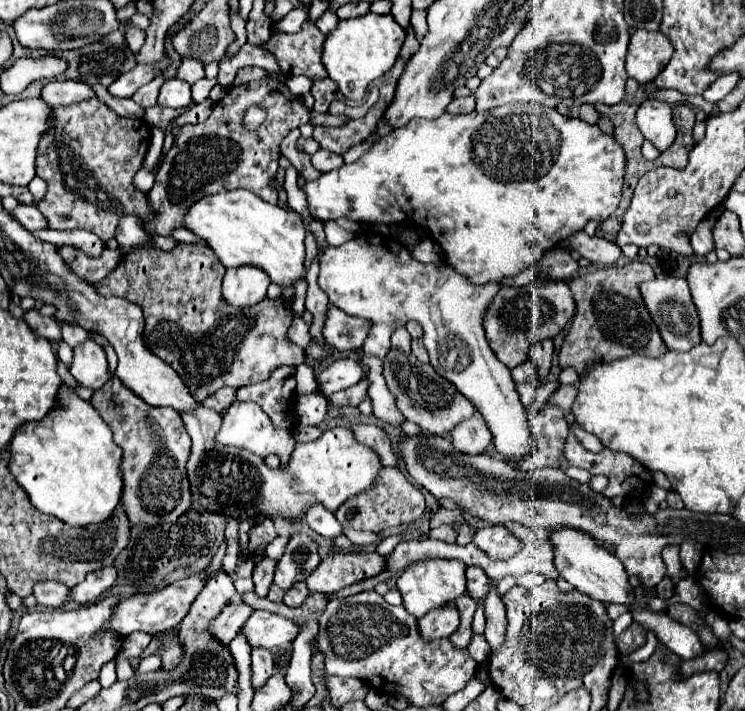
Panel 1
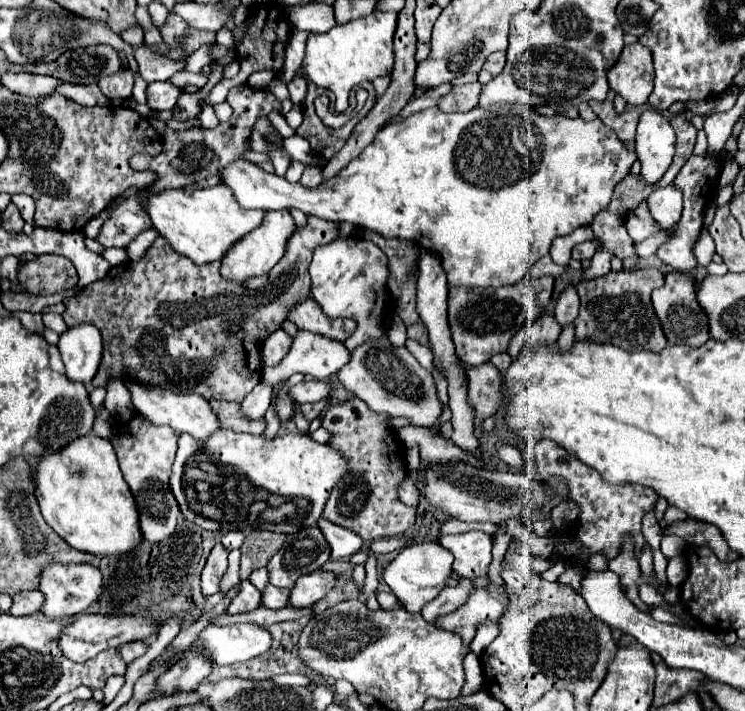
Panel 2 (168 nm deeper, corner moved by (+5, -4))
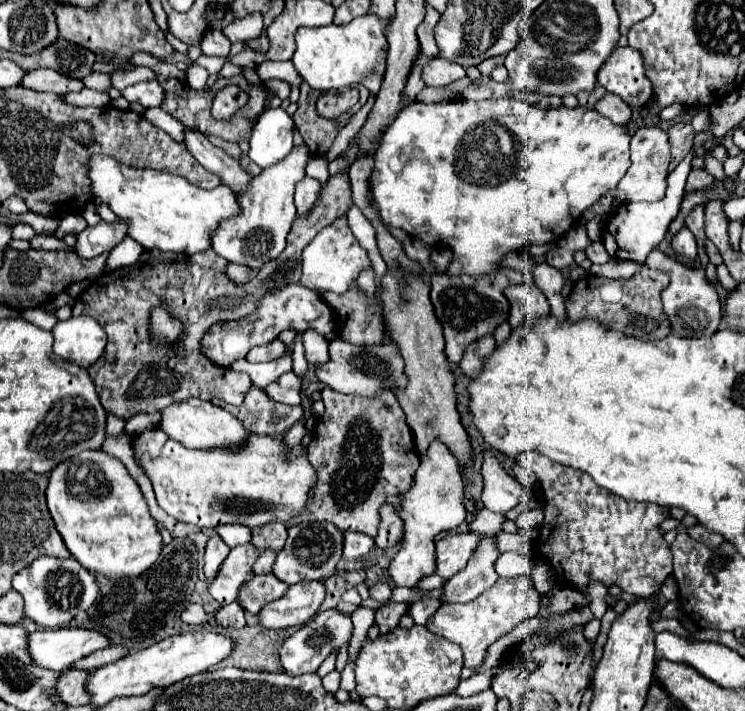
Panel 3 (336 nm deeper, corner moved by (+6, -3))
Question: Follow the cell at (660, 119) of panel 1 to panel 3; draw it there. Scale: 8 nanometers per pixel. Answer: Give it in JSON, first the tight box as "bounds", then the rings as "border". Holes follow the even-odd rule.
{"bounds":[617,126,671,202],"border":[[[643,126],[637,130],[637,134],[631,138],[631,168],[627,170],[625,178],[617,184],[617,198],[621,202],[633,202],[633,200],[661,200],[665,194],[665,178],[669,174],[669,158],[671,158],[671,146],[669,136],[659,126]]]}

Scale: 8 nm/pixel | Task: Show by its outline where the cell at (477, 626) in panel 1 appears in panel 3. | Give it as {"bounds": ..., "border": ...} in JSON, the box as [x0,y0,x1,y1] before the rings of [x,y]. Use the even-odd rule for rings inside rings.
{"bounds":[496,531,532,554],"border":[[[499,531],[496,535],[497,549],[500,554],[507,552],[512,548],[512,551],[518,551],[523,554],[529,554],[532,550],[532,544],[524,541],[517,533],[506,533]]]}

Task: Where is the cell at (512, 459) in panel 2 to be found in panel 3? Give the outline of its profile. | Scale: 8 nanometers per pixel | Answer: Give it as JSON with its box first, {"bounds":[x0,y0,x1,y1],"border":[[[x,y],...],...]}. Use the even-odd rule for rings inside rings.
{"bounds":[483,452,523,514],"border":[[[483,452],[483,506],[491,512],[507,514],[519,504],[523,494],[521,484],[511,478],[499,464],[493,452]]]}

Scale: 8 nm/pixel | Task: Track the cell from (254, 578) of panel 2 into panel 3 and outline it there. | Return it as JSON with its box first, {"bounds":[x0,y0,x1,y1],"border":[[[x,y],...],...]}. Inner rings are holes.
{"bounds":[253,552,275,574],"border":[[[265,552],[257,558],[257,562],[253,564],[253,572],[255,574],[271,574],[271,568],[273,568],[273,562],[275,562],[275,554],[273,552]]]}

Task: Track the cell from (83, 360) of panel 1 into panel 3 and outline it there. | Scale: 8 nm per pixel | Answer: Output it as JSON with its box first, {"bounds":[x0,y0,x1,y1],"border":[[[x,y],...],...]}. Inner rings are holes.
{"bounds":[53,316,107,370],"border":[[[73,316],[65,322],[57,322],[53,338],[53,352],[83,370],[91,368],[93,362],[101,358],[107,342],[105,330],[101,330],[99,322],[89,316]]]}

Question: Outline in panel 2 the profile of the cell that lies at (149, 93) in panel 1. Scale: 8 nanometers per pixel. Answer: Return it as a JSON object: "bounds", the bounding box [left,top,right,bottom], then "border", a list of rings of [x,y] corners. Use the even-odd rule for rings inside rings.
{"bounds":[134,47,184,83],"border":[[[138,47],[134,51],[134,57],[138,61],[140,67],[140,75],[144,77],[144,81],[152,83],[152,81],[168,81],[174,73],[184,69],[184,59],[172,61],[162,53],[156,53],[148,47]]]}

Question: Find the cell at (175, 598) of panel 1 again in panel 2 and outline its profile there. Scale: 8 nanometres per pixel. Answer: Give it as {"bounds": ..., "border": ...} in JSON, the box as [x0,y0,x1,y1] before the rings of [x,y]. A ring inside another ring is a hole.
{"bounds":[58,613,158,663],"border":[[[82,613],[72,621],[70,625],[64,627],[62,635],[58,637],[58,647],[62,649],[62,655],[66,655],[74,663],[84,663],[92,657],[96,657],[100,651],[106,651],[110,647],[122,647],[130,641],[146,639],[152,633],[158,631],[158,625],[154,625],[150,619],[140,617],[140,615],[124,615],[124,617],[114,617],[114,615],[88,615]]]}

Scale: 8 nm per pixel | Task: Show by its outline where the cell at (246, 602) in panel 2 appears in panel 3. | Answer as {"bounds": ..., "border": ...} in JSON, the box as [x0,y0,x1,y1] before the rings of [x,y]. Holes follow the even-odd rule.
{"bounds":[215,600,245,628],"border":[[[235,600],[235,602],[219,608],[219,612],[215,614],[215,622],[219,626],[235,626],[235,628],[241,628],[241,626],[245,626],[245,610]]]}

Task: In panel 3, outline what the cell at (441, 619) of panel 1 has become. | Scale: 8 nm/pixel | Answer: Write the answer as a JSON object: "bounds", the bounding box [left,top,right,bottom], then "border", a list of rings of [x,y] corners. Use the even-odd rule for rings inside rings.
{"bounds":[441,536,499,604],"border":[[[485,536],[481,540],[481,546],[475,550],[475,556],[469,560],[467,568],[445,582],[441,602],[445,604],[471,602],[489,586],[493,586],[495,580],[499,578],[493,568],[497,556],[499,552],[495,550],[493,536]]]}

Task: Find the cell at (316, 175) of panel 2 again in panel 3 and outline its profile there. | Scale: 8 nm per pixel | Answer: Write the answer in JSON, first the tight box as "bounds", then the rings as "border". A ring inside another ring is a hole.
{"bounds":[295,176,321,214],"border":[[[305,176],[295,190],[295,206],[297,206],[297,214],[307,214],[313,208],[313,202],[317,200],[317,194],[321,190],[321,184],[315,178]]]}

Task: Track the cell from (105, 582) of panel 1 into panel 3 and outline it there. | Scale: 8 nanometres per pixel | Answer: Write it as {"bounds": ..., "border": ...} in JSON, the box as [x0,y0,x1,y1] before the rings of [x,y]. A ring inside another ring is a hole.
{"bounds":[13,556,99,628],"border":[[[49,556],[37,558],[31,566],[19,570],[13,576],[13,588],[21,592],[25,600],[25,616],[29,616],[43,628],[61,628],[69,624],[79,612],[87,610],[99,594],[95,576],[87,568],[83,568],[75,558],[61,560]]]}

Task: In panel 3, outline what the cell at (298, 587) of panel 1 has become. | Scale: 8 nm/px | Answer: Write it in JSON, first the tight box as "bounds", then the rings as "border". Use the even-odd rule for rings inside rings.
{"bounds":[239,574,287,614],"border":[[[273,574],[253,576],[239,590],[239,602],[249,614],[259,614],[261,608],[273,600],[279,600],[287,592],[287,584],[281,584]]]}

